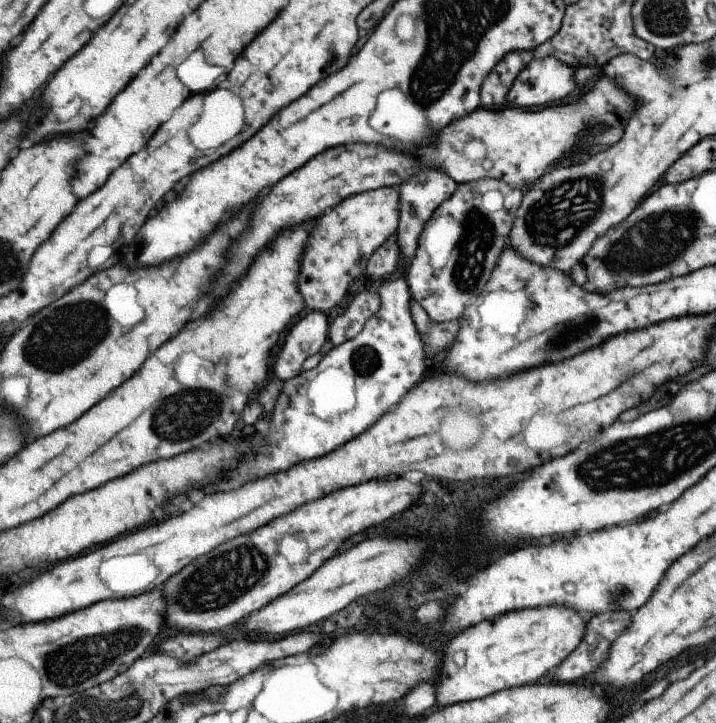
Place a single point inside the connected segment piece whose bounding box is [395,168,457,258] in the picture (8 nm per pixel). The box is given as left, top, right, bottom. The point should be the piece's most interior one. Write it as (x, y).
(418, 197)

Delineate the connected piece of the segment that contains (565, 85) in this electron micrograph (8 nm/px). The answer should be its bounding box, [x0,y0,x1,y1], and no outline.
[505,56,575,108]

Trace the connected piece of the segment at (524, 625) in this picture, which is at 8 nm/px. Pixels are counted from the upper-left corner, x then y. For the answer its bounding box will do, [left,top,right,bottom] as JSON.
[435,604,587,706]

